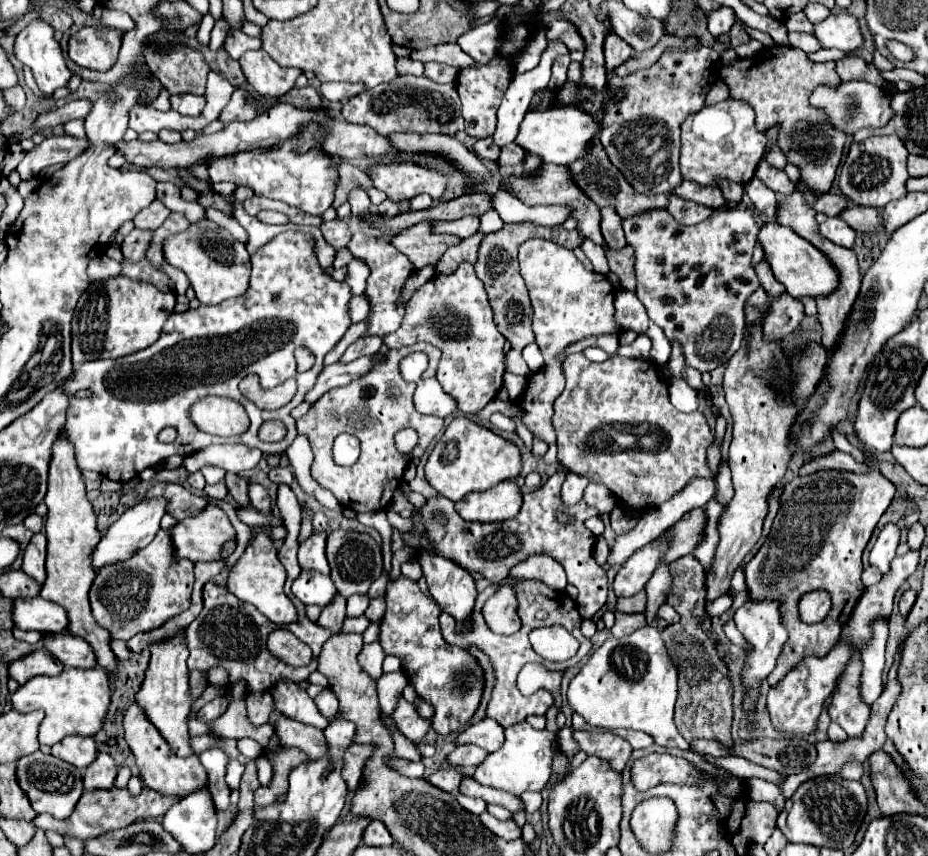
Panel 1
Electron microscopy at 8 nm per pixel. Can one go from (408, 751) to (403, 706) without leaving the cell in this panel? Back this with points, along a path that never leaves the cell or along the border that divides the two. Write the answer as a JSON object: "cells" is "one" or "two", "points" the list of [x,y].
{"cells":"two","points":[[392,717],[393,722],[395,722],[397,728],[401,731],[401,734],[403,734],[403,736],[406,736],[409,740],[411,740]]}

